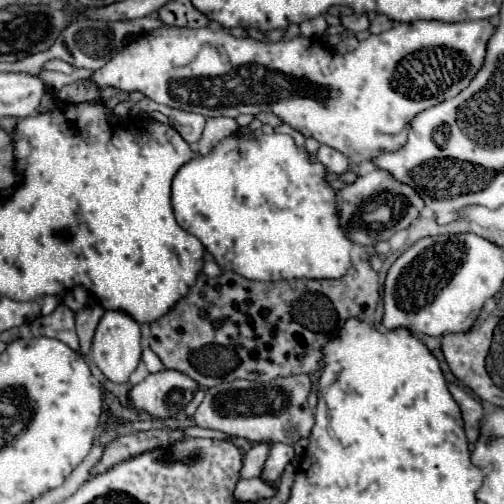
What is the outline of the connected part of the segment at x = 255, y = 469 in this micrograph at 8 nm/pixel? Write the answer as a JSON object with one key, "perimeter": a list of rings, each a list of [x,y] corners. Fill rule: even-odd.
{"perimeter":[[[258,443],[244,455],[244,465],[240,469],[240,477],[242,479],[260,477],[264,461],[266,461],[266,455],[268,455],[268,449],[270,449],[268,443]]]}

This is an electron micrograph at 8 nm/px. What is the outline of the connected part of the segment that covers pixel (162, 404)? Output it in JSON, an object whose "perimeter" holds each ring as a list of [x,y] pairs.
{"perimeter":[[[164,369],[150,373],[142,383],[134,385],[130,391],[130,401],[136,409],[148,411],[152,417],[170,417],[190,403],[198,389],[200,385],[188,375],[174,369]]]}

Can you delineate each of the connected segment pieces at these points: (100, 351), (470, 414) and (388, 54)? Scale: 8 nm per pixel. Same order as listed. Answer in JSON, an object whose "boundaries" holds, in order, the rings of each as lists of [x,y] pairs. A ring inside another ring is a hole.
{"boundaries":[[[[106,311],[96,327],[96,335],[92,341],[92,359],[98,365],[98,369],[104,373],[106,379],[114,383],[126,383],[130,373],[140,363],[140,325],[124,311]]],[[[450,383],[448,385],[454,401],[460,405],[462,409],[462,419],[464,419],[464,431],[470,443],[476,443],[478,437],[478,429],[480,429],[480,421],[482,421],[482,405],[478,399],[474,399],[472,395],[468,395],[460,385]]],[[[482,19],[482,21],[458,21],[458,23],[444,23],[444,21],[412,21],[412,23],[396,23],[392,29],[378,33],[378,35],[370,35],[368,39],[360,41],[358,47],[354,51],[348,53],[334,53],[326,47],[320,45],[318,39],[310,39],[304,35],[292,37],[288,41],[258,41],[252,37],[246,39],[236,39],[232,37],[226,29],[218,29],[218,27],[202,27],[202,29],[186,29],[186,27],[160,27],[148,33],[142,33],[140,37],[136,37],[134,41],[130,41],[128,45],[124,45],[124,49],[120,53],[116,53],[116,57],[112,57],[102,69],[96,69],[90,77],[92,83],[96,83],[98,89],[106,89],[106,87],[116,87],[124,93],[132,93],[132,91],[140,91],[146,97],[150,97],[156,103],[174,107],[174,109],[184,109],[184,111],[192,111],[192,113],[200,113],[204,117],[238,117],[240,113],[264,113],[270,111],[274,115],[278,115],[284,123],[292,125],[294,129],[298,129],[302,135],[306,137],[314,137],[320,143],[326,143],[334,149],[338,149],[340,153],[344,153],[350,161],[354,163],[366,163],[374,157],[378,157],[384,151],[398,151],[408,137],[408,125],[410,121],[424,109],[434,107],[450,97],[456,97],[462,89],[466,89],[470,85],[470,81],[474,79],[474,75],[478,73],[480,65],[484,63],[484,53],[486,53],[486,43],[488,37],[494,33],[494,27],[490,25],[490,21]]]]}

